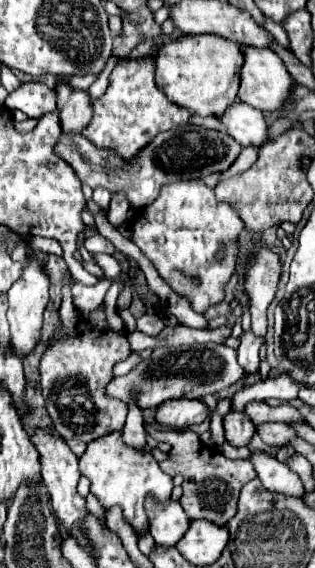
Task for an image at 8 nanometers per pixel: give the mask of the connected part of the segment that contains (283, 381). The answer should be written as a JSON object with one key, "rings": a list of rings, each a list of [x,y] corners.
{"rings":[[[281,372],[273,378],[269,378],[267,382],[257,382],[245,390],[241,390],[239,394],[235,394],[231,408],[233,410],[241,410],[247,402],[251,400],[263,400],[263,398],[277,398],[283,402],[291,402],[299,398],[299,386],[291,380],[289,374]]]}

